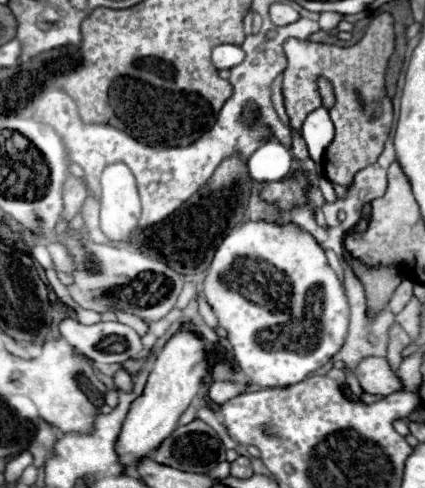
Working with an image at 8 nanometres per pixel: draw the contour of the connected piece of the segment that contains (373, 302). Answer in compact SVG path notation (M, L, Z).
M352 258L348 260L348 266L354 270L358 280L364 284L368 316L374 318L376 314L380 314L386 308L390 296L402 282L402 276L400 276L398 268L378 268L378 270L366 268L362 262L352 260Z

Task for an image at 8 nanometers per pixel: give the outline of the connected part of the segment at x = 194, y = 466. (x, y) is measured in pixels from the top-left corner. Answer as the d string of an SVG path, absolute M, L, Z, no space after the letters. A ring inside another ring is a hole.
M192 420L186 426L178 426L158 448L158 452L154 452L150 456L154 462L176 468L176 470L184 470L184 472L210 472L212 468L216 468L220 462L226 460L226 448L222 446L218 434L204 424L202 420Z

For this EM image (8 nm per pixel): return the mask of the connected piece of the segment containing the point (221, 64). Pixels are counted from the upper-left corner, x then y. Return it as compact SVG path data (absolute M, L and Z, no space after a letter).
M222 44L222 46L216 46L212 50L212 62L218 70L222 68L234 68L238 66L240 62L244 60L244 52L240 46L234 46L234 44Z

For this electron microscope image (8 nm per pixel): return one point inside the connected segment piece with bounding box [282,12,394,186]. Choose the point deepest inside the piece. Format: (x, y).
(361, 127)

